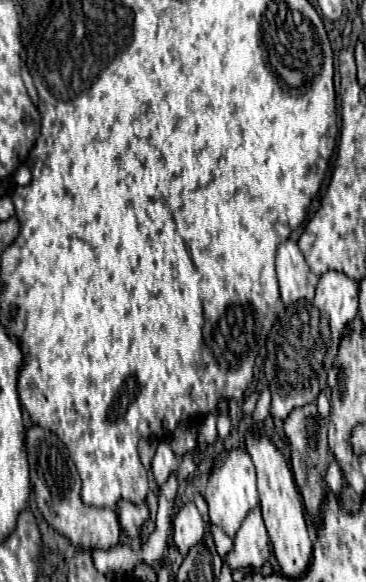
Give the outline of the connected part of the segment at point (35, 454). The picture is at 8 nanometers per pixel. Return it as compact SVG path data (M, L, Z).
M34 426L26 432L26 452L30 462L30 480L36 490L36 502L48 524L64 534L78 548L114 548L120 544L122 526L118 514L110 508L90 508L80 498L82 480L68 454L64 442L60 442L50 430Z

